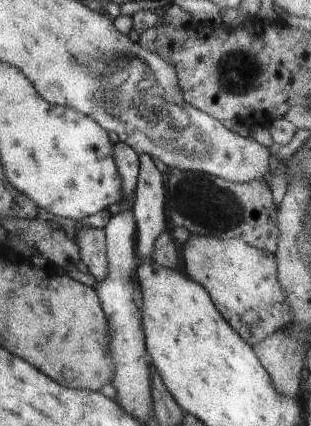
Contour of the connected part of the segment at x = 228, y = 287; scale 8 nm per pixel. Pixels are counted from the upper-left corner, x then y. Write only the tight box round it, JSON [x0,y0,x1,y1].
[181,236,290,346]

